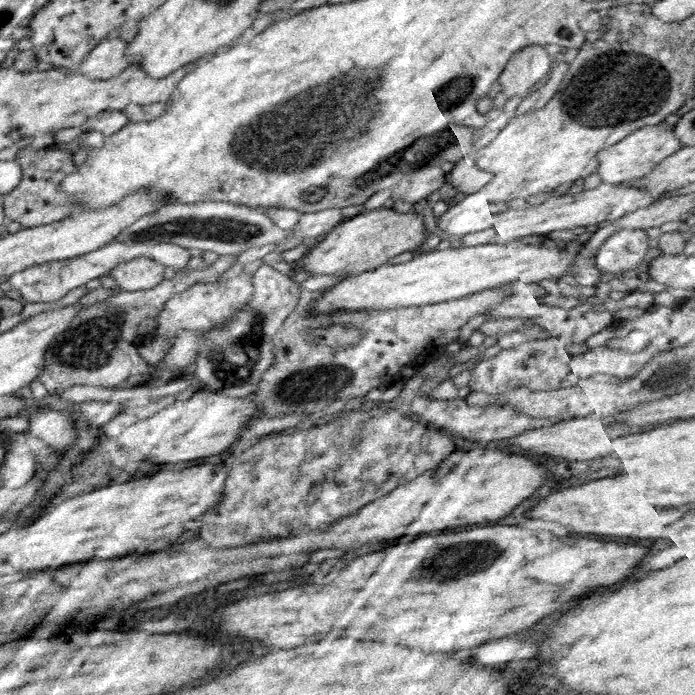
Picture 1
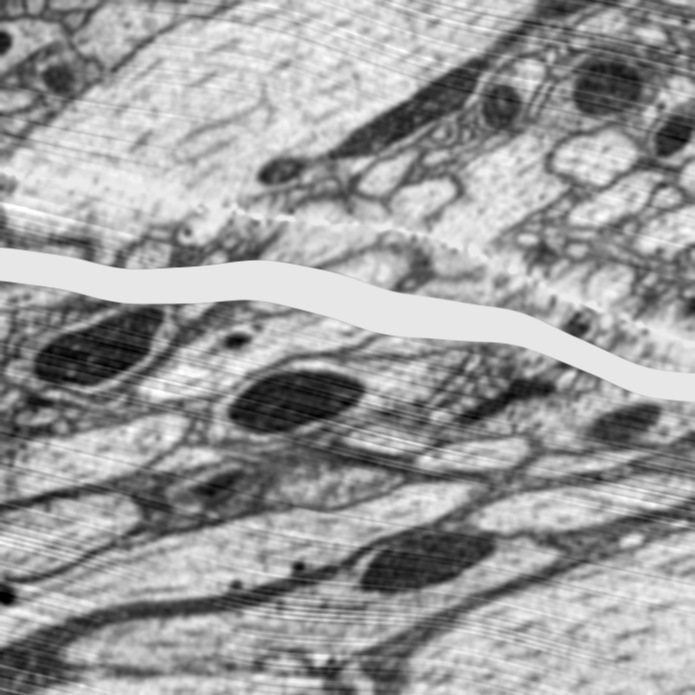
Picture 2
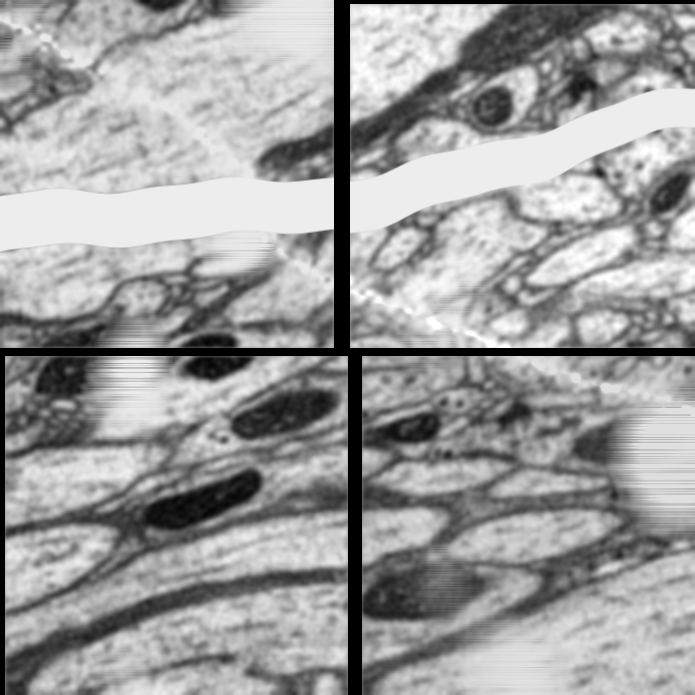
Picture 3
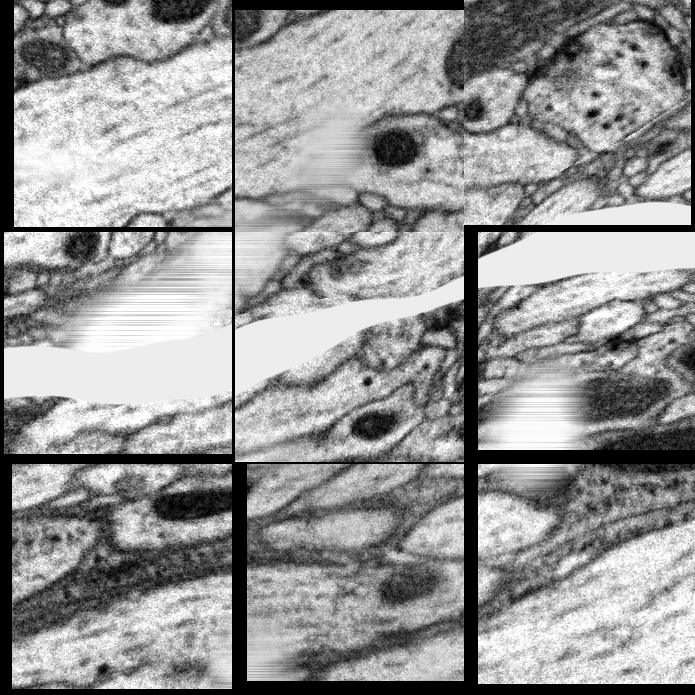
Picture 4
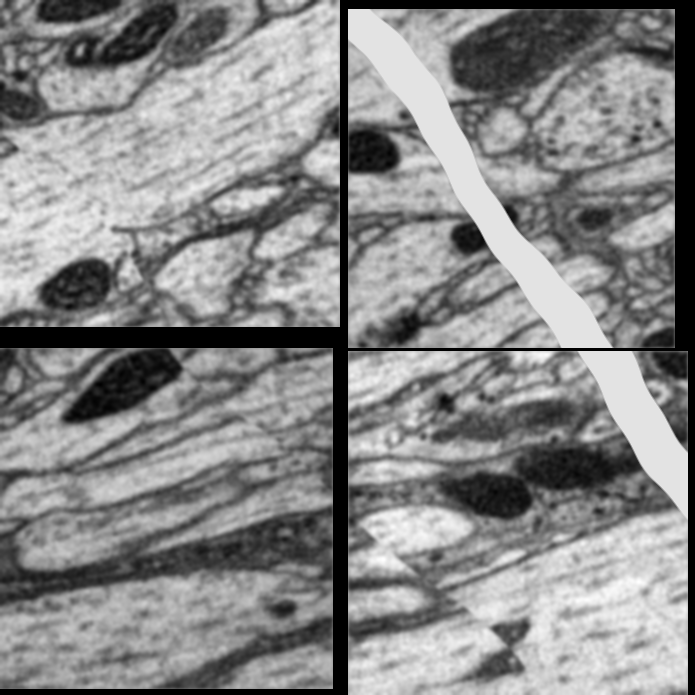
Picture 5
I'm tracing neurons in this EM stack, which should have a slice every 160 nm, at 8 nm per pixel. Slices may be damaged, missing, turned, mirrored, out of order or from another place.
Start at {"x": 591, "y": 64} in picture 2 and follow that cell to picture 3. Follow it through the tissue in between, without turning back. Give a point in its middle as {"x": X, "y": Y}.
{"x": 473, "y": 244}

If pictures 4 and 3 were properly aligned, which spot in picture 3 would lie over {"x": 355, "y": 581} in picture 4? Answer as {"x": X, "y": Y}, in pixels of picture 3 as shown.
{"x": 342, "y": 593}

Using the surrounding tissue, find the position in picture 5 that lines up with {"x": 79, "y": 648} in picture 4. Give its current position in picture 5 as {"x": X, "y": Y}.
{"x": 12, "y": 650}

